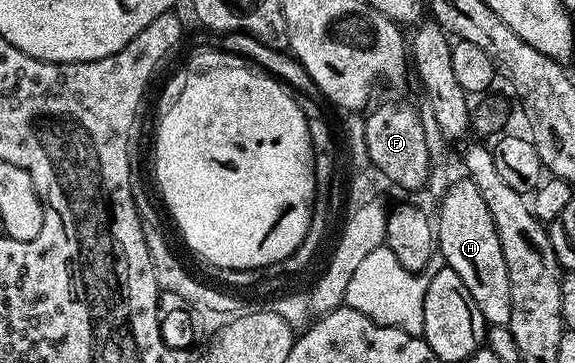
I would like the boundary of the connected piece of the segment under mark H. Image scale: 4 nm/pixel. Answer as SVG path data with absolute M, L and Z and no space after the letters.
M465 176L459 178L459 182L447 188L436 218L436 246L440 256L442 252L441 261L464 280L468 292L472 292L472 300L476 300L476 308L480 308L490 326L509 326L512 304L508 268L504 264L504 252L500 252L496 224L492 224L492 212L488 212L480 188Z

